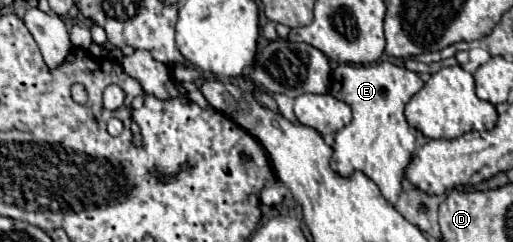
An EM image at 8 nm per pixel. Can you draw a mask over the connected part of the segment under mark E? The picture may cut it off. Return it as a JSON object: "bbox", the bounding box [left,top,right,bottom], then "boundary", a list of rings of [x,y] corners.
{"bbox":[330,62,424,204],"boundary":[[[378,62],[372,66],[340,64],[332,72],[330,94],[352,108],[352,122],[334,136],[332,170],[344,178],[354,172],[364,172],[366,178],[380,188],[382,196],[394,204],[402,192],[404,170],[416,148],[416,130],[408,126],[404,106],[422,86],[424,82],[418,74],[390,62]]]}

